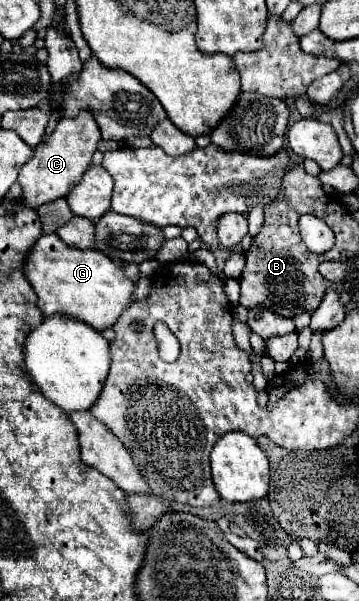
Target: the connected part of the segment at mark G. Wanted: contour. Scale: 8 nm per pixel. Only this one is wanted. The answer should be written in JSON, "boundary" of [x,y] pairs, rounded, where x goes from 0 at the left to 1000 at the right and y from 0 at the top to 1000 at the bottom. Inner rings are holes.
{"boundary":[[[123,389],[72,429],[72,463],[100,483],[106,512],[123,526],[173,522],[284,552],[312,546],[334,522],[373,502],[379,469],[351,463],[340,443],[273,416],[184,409],[156,389]]]}

